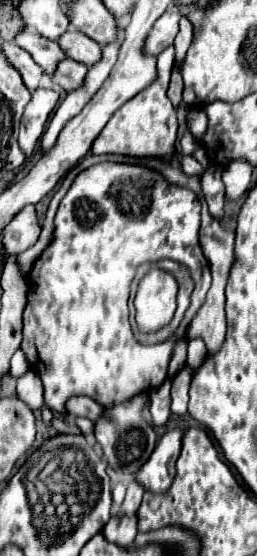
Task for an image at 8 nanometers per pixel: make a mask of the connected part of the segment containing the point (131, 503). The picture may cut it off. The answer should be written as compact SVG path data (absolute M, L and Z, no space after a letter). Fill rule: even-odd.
M132 479L130 485L128 485L126 499L120 505L120 515L132 515L132 513L136 513L136 509L140 507L140 501L142 501L142 493L144 493L144 487L138 485L138 481Z

